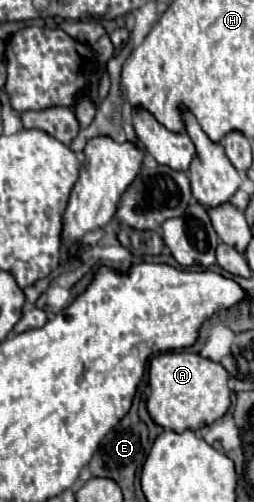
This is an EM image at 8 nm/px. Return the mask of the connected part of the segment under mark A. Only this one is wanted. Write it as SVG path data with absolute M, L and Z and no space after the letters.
M165 352L149 362L149 388L147 412L155 424L177 434L185 430L199 430L219 420L231 400L227 388L227 370L195 352Z

